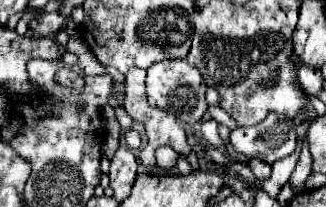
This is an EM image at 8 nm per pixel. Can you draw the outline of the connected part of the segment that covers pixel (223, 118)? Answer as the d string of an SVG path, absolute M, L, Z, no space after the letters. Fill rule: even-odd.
M210 106L208 112L212 114L212 118L214 118L218 124L222 124L222 126L226 126L226 128L230 128L230 130L238 128L238 122L234 122L234 118L230 118L222 108L218 108L218 106Z

